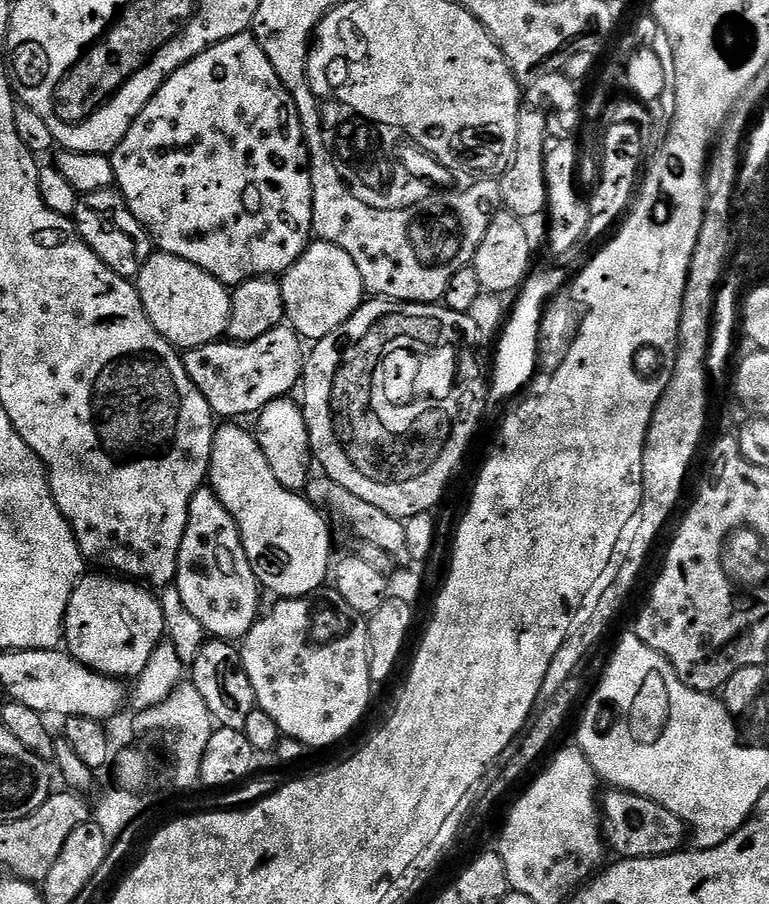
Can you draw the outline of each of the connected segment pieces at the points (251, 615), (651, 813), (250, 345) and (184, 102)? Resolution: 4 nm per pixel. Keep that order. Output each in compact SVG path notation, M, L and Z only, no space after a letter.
M200 487L190 502L174 586L186 609L194 614L209 637L229 642L243 641L261 615L260 582L250 566L250 558L246 558L234 518L211 487Z
M608 790L602 796L602 832L606 837L606 844L609 849L617 852L617 857L625 860L641 860L642 858L658 858L669 856L681 851L686 844L686 829L678 818L678 814L670 814L666 806L658 806L650 798L642 798L633 792L622 792L619 790Z
M281 326L254 338L245 344L235 342L217 342L189 348L183 353L184 369L194 382L194 386L206 398L213 413L220 418L240 418L236 416L255 417L270 402L283 400L289 395L292 387L301 383L304 374L306 348L291 326Z
M251 31L218 42L213 48L206 49L190 62L183 64L177 72L170 74L170 78L166 78L154 98L146 102L142 114L132 120L130 130L126 130L126 138L118 142L110 155L114 166L115 187L124 197L134 218L138 218L140 225L148 231L153 245L161 252L169 252L178 258L186 258L186 262L194 262L194 266L202 266L202 270L218 278L218 282L235 286L259 276L279 277L287 268L294 266L294 262L298 262L298 258L310 243L313 235L312 183L308 173L308 146L304 142L304 131L300 125L298 110L286 86L282 86L278 74L274 74L270 58L262 54L262 46L258 46Z

